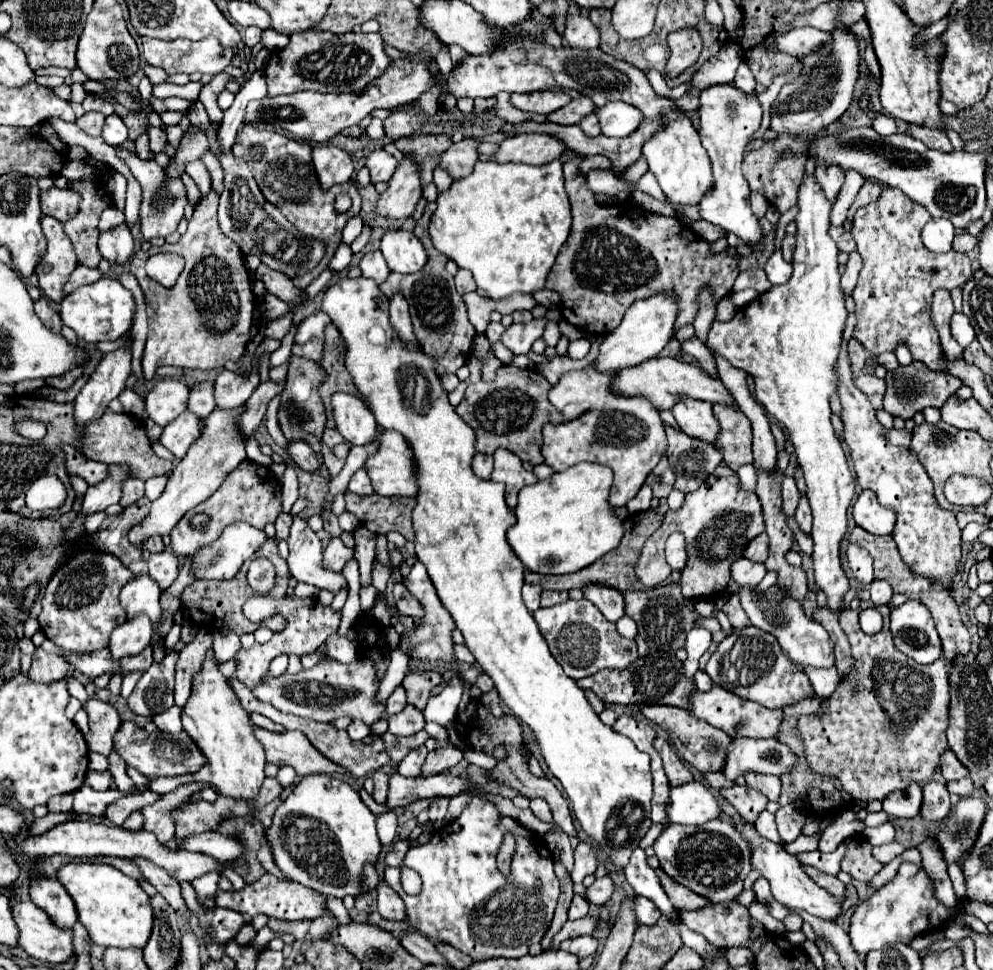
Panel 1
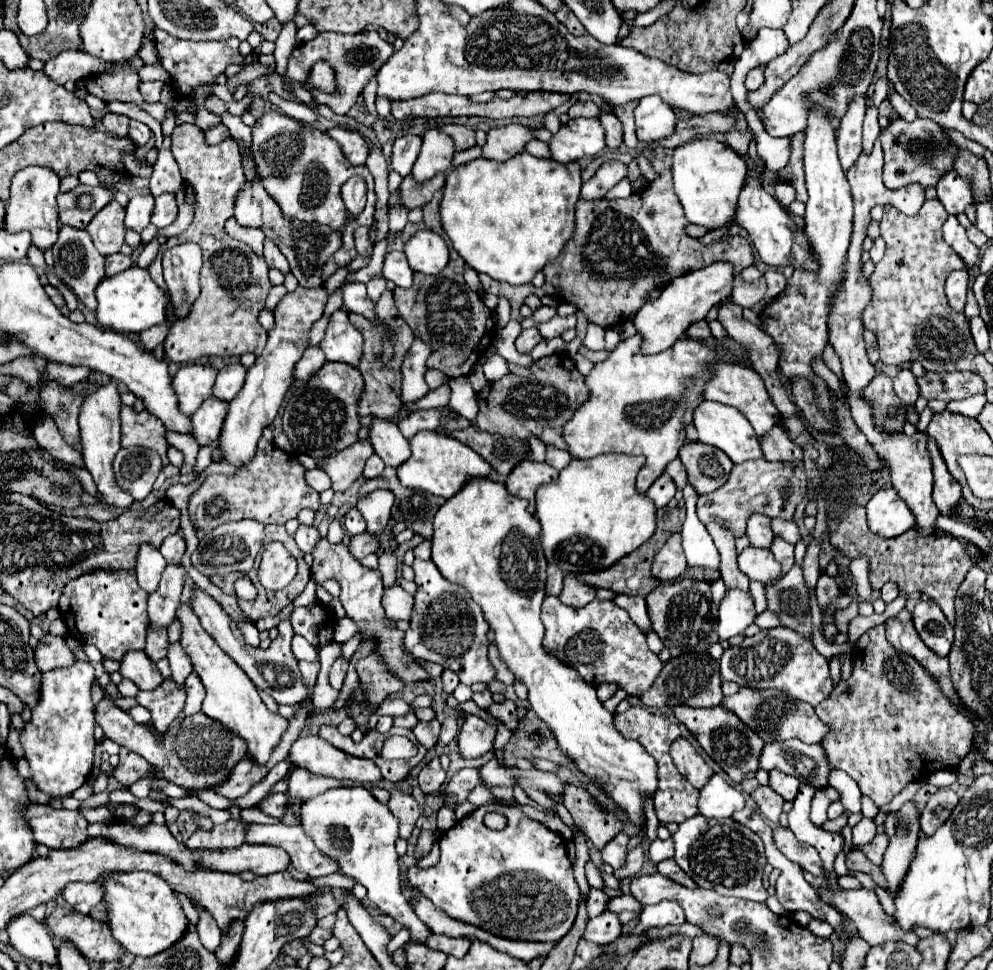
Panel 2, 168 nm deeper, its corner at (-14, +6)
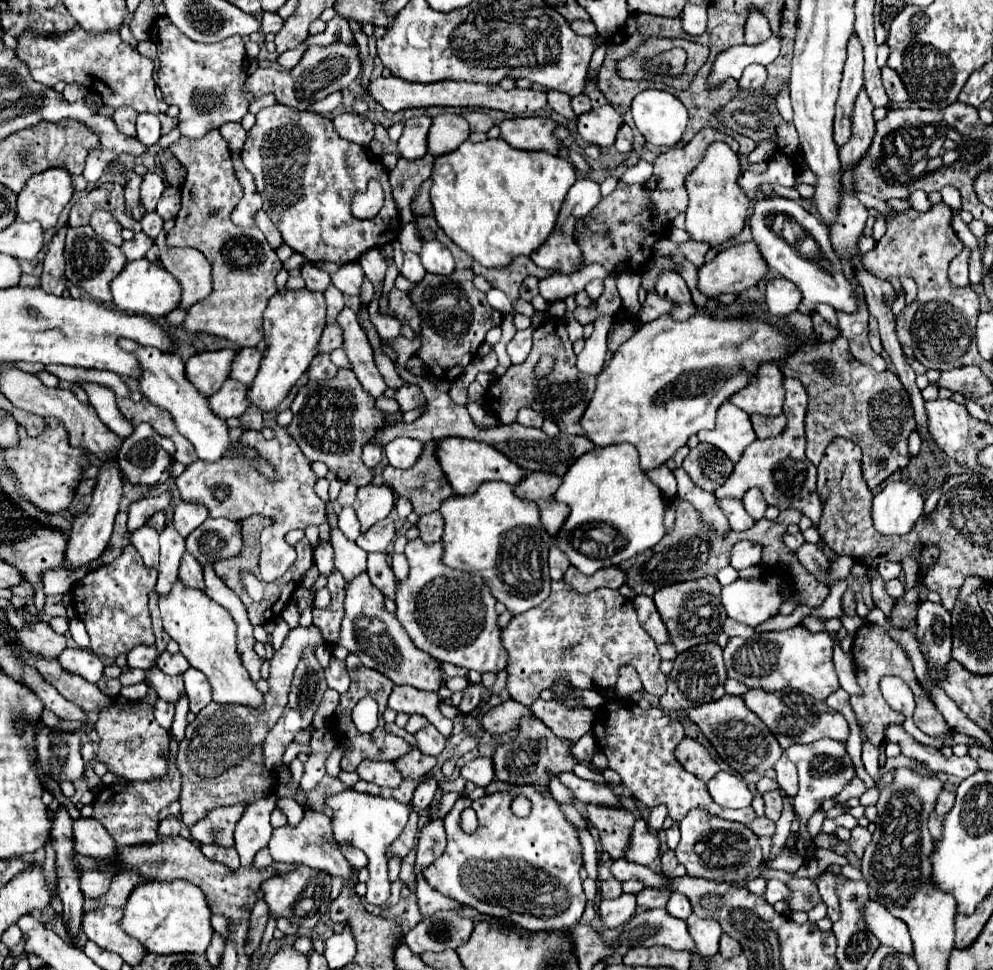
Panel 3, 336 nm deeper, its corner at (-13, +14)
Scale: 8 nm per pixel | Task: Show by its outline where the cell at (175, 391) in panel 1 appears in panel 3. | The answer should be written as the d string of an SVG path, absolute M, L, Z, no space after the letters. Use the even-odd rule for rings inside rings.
M235 349L205 351L187 359L187 379L207 397L219 391L225 379L229 379L231 363L235 359Z

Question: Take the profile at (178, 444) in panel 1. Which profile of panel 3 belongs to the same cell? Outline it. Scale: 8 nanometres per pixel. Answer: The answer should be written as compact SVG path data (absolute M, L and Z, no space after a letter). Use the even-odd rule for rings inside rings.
M227 379L223 387L211 395L211 409L219 413L219 417L229 419L229 417L241 417L249 407L247 407L247 385Z

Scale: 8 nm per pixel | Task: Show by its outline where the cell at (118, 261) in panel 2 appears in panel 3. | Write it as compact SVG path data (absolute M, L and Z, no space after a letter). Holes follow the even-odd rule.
M141 231L141 233L135 233L131 241L125 241L121 251L127 255L129 261L135 261L135 259L143 259L145 253L151 249L151 245L153 245L153 239Z

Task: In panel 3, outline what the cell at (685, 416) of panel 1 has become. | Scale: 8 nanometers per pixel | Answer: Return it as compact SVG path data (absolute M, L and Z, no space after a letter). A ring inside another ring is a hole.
M729 401L723 403L717 411L717 427L713 431L699 431L697 437L699 441L721 449L733 463L737 463L745 447L757 439L749 415Z

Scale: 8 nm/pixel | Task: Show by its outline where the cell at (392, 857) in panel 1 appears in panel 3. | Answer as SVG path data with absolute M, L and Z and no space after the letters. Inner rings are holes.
M431 819L419 833L419 845L417 845L417 859L415 859L415 869L423 871L429 867L445 849L447 839L445 839L445 829L441 819Z

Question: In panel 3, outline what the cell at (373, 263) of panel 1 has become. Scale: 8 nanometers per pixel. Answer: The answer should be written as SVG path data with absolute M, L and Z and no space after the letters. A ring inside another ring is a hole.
M405 253L405 255L403 255L403 271L401 271L401 273L403 273L403 277L407 277L409 281L419 283L419 281L425 277L427 271L423 269L417 253Z

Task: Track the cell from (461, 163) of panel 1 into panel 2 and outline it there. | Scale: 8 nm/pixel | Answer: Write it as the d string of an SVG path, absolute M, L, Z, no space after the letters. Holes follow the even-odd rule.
M510 123L506 127L494 127L486 135L486 143L482 147L484 159L494 161L506 161L512 155L520 153L526 145L526 141L532 139L530 127L520 123Z

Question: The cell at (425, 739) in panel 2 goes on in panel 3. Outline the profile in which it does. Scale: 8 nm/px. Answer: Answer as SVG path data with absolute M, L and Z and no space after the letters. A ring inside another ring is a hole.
M427 725L421 731L417 731L415 739L417 739L417 749L423 751L425 755L433 755L435 757L445 747L445 737L441 737L433 725Z

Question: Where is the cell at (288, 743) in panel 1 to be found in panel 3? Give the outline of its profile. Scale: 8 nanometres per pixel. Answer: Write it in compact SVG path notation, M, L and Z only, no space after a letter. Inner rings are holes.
M363 761L357 773L363 781L383 785L383 787L393 787L393 789L399 787L403 781L403 775L395 769L395 765L385 761Z

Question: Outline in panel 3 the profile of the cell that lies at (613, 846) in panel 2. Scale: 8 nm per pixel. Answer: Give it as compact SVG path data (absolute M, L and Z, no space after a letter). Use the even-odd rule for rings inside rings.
M643 819L635 821L633 835L631 835L631 849L627 849L627 861L639 863L639 865L649 865L659 857L661 841L649 831L647 823Z

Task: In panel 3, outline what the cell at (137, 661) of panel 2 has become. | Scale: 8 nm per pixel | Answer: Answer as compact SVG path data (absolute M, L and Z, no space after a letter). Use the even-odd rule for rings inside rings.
M153 667L147 671L147 677L151 679L153 687L157 689L159 697L167 703L177 703L181 699L181 695L185 693L185 687L183 687L183 677L177 675L177 677L171 677L171 675L165 675L159 671L159 667Z

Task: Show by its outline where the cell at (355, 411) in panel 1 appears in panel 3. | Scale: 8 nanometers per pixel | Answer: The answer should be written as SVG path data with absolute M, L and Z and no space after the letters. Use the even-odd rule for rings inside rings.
M407 437L393 439L391 443L385 445L385 455L389 463L399 469L409 469L411 465L415 465L421 453L423 453L423 443L415 439L407 439Z

